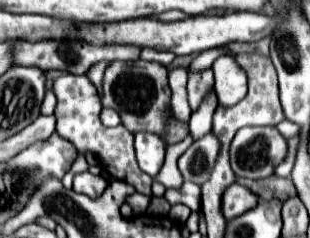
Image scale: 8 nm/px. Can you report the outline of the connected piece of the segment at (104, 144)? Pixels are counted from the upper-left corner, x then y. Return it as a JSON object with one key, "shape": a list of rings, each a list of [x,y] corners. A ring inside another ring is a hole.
{"shape":[[[63,73],[53,81],[53,93],[57,97],[57,133],[71,141],[79,153],[93,153],[99,159],[99,165],[117,181],[125,181],[133,185],[139,193],[145,193],[151,197],[151,183],[153,179],[143,173],[135,161],[133,151],[133,135],[123,127],[105,127],[99,119],[101,113],[101,99],[95,89],[95,85],[85,75],[69,75]]]}

